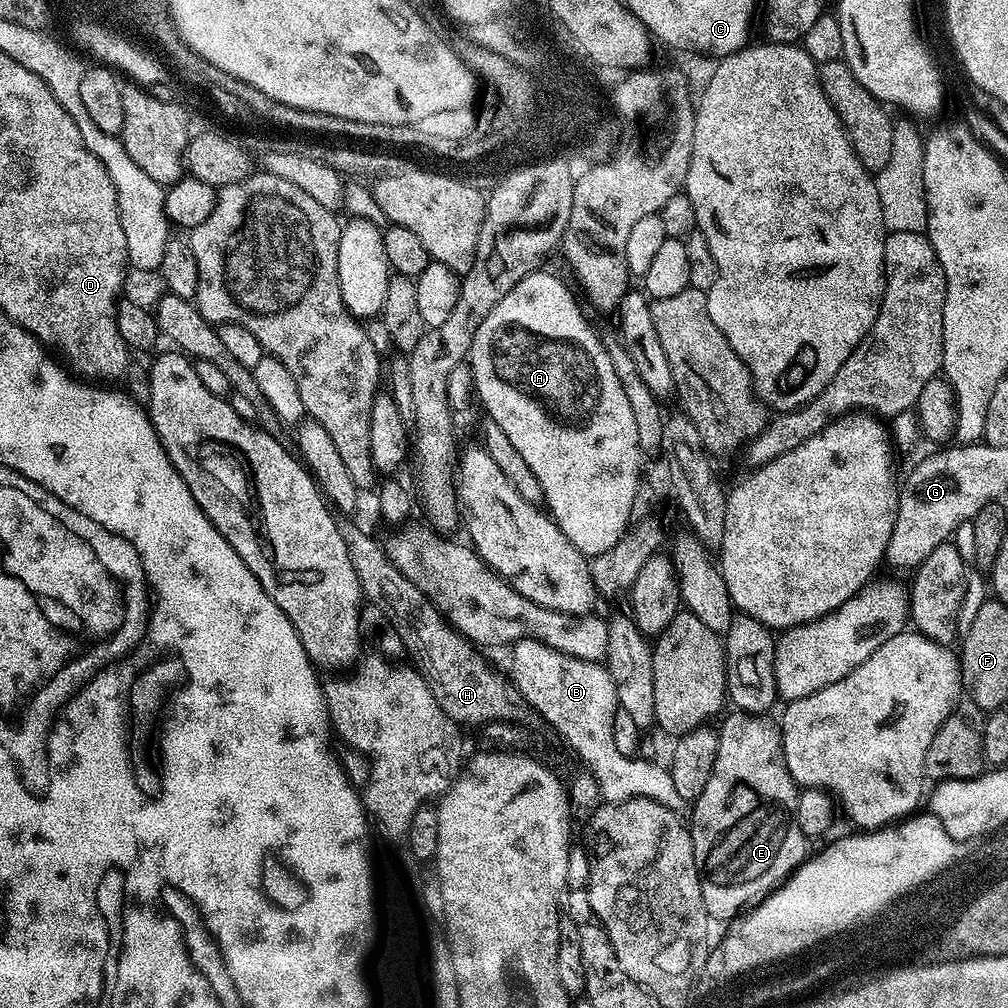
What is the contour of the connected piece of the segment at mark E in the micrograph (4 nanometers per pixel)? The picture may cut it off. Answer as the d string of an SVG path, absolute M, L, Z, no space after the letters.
M737 710L729 711L723 717L724 725L718 728L720 741L710 782L706 782L706 790L702 790L700 797L691 805L694 862L700 875L704 910L711 919L712 916L723 922L737 919L745 910L759 904L777 886L783 885L809 855L809 837L796 825L794 815L798 785L784 761L780 729L768 719L767 715L752 715Z

